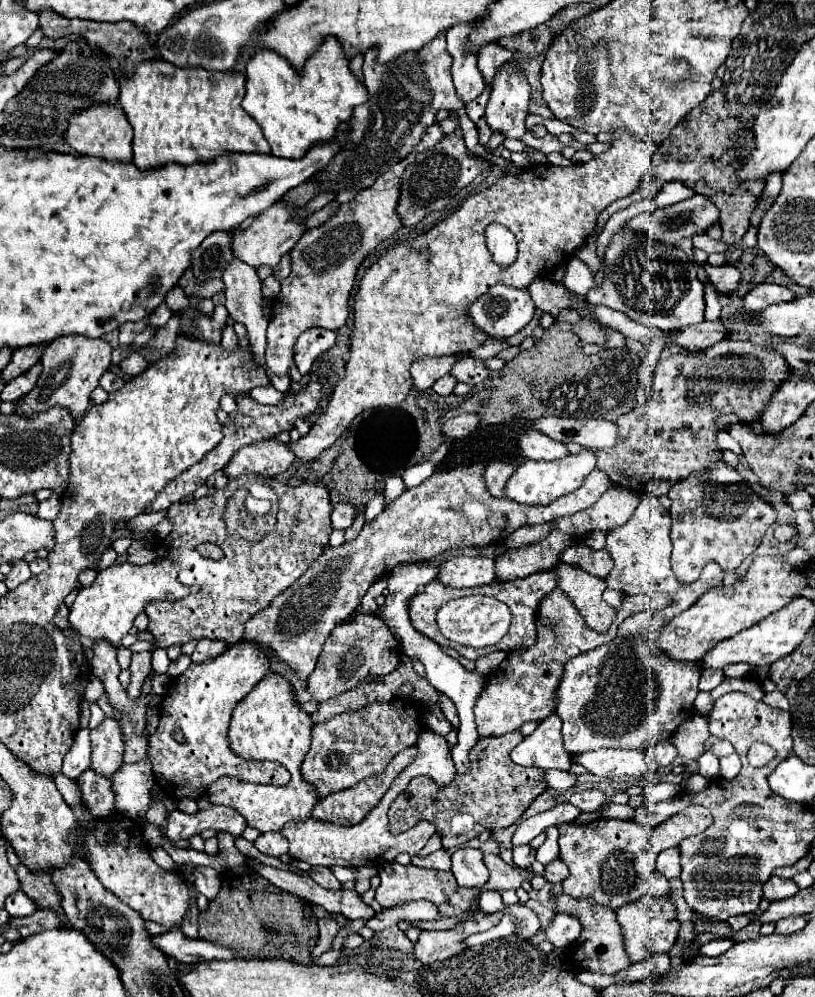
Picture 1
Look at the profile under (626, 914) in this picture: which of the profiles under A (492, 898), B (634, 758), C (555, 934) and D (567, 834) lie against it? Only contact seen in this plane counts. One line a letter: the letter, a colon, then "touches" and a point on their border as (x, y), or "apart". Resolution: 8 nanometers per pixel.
A: apart
B: apart
C: apart
D: touches (640, 898)

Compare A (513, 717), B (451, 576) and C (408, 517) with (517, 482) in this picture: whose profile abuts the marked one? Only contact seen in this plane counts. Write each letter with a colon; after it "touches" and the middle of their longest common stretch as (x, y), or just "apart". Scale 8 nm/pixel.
A: apart
B: apart
C: touches (551, 502)

